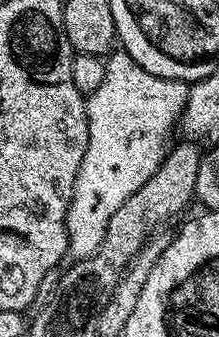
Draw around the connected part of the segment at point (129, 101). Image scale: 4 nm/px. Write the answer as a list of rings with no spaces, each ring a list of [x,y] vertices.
[[[113,51],[104,58],[105,70],[103,83],[88,94],[85,110],[87,111],[87,151],[83,151],[83,163],[79,163],[79,175],[75,179],[75,187],[71,195],[71,203],[67,211],[65,226],[69,232],[68,256],[73,261],[82,261],[95,251],[99,251],[107,229],[111,223],[111,215],[155,175],[159,163],[167,152],[165,140],[172,129],[178,128],[181,113],[189,98],[190,82],[179,79],[163,79],[159,75],[151,75],[151,71],[143,71],[131,55],[124,51]]]

